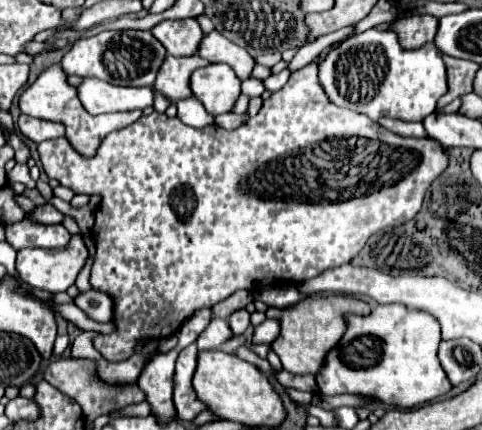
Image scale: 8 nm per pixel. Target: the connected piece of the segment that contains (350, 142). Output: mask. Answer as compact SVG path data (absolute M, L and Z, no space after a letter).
M307 64L305 68L293 72L289 82L281 90L277 90L269 100L263 102L263 106L255 118L251 118L247 124L243 124L231 132L227 132L223 128L219 128L219 132L217 132L217 124L209 124L205 128L191 128L191 126L183 124L177 116L169 118L167 114L153 112L149 116L141 116L133 126L127 126L123 130L117 130L117 132L111 132L109 136L105 136L105 140L101 140L97 152L95 152L95 156L81 156L79 152L75 152L75 148L69 144L69 140L65 136L55 138L55 140L45 140L39 144L37 150L41 156L41 164L49 178L59 180L61 186L67 186L77 194L99 194L103 198L101 204L95 208L95 226L91 232L93 240L95 240L95 248L97 248L93 268L91 268L91 286L95 290L107 292L113 298L113 304L115 304L113 322L115 322L117 330L107 336L105 334L97 336L93 340L93 346L109 362L127 360L133 354L133 346L139 340L147 340L147 338L161 340L161 338L175 334L179 330L179 326L189 316L193 316L193 312L197 312L201 308L215 306L217 302L231 296L237 288L261 288L263 284L271 284L277 280L305 282L309 278L319 276L321 272L325 272L329 268L351 262L361 252L361 248L365 246L369 236L373 236L375 232L379 232L383 228L405 224L405 222L413 220L423 204L423 196L425 196L429 184L437 176L441 176L441 172L445 172L445 168L449 166L449 154L437 140L405 138L405 136L393 134L359 112L331 104L317 82L317 66L315 64Z

